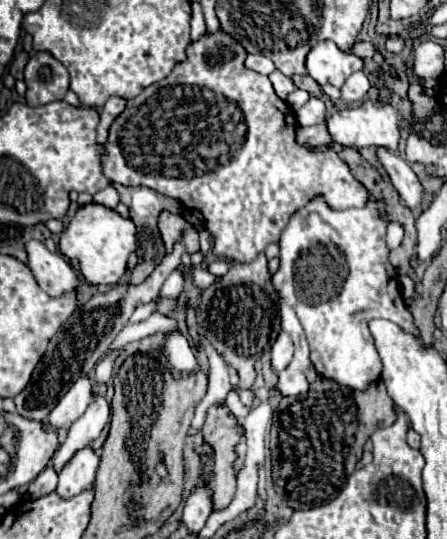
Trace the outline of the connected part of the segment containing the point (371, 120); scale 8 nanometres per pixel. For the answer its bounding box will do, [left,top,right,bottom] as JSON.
[328,101,402,151]

